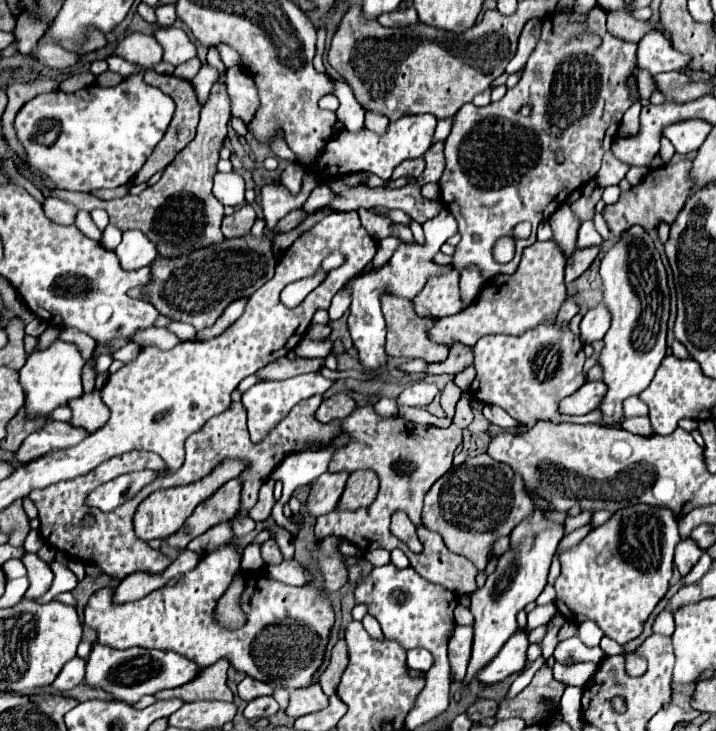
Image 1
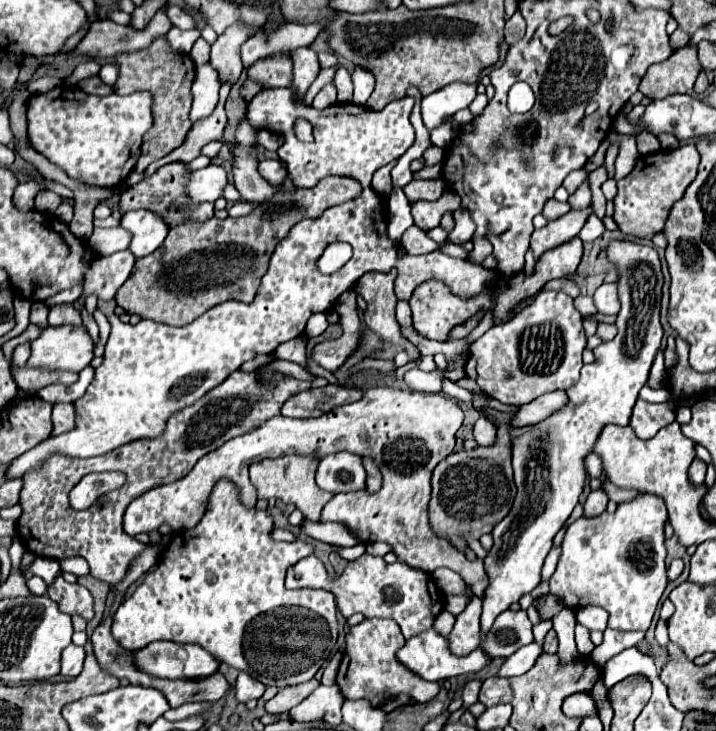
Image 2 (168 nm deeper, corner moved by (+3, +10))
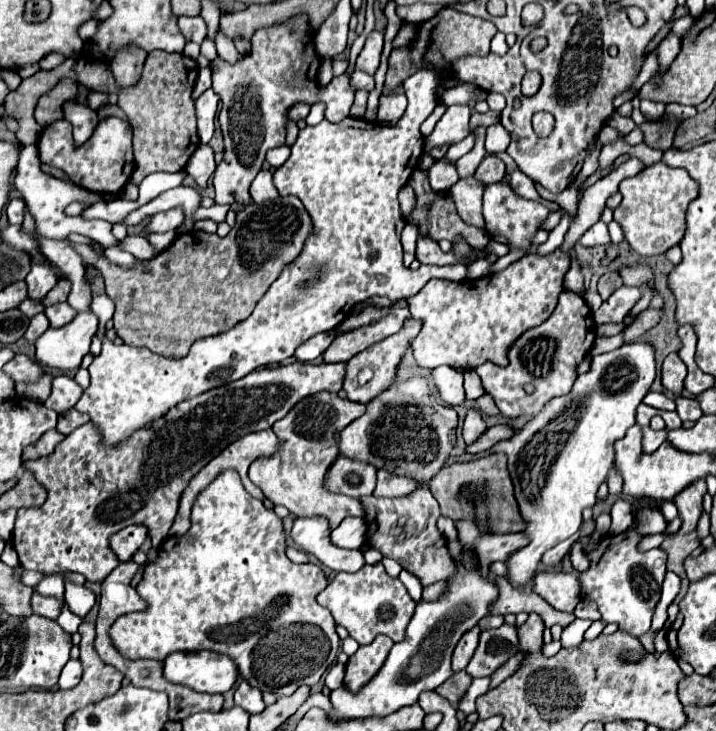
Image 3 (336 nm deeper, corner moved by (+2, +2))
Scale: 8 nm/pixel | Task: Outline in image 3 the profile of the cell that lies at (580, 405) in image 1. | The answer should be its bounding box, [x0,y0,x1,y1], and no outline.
[467,425,515,455]

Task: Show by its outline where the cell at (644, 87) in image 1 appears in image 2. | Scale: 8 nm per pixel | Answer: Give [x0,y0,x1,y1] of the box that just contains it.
[640,47,700,99]

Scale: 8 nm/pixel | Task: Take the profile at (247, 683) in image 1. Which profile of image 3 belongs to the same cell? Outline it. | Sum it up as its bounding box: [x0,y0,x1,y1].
[235,681,265,713]

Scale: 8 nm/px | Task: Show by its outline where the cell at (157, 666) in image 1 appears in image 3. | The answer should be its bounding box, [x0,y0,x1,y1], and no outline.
[163,651,237,693]

